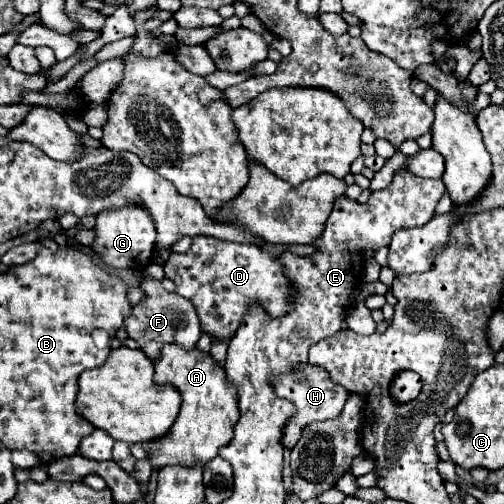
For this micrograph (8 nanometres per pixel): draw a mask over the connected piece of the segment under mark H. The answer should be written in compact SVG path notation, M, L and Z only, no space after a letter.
M303 364L303 366L295 368L291 374L273 374L269 380L271 380L271 386L273 386L275 394L279 398L285 398L285 400L293 402L295 408L297 408L297 412L289 420L289 424L283 426L281 446L287 448L287 450L291 450L297 444L297 440L301 438L301 430L305 426L313 424L313 422L319 422L319 420L331 420L331 418L339 416L343 406L345 406L345 402L347 402L347 398L349 398L349 392L343 386L335 384L329 378L325 368L313 366L313 364Z

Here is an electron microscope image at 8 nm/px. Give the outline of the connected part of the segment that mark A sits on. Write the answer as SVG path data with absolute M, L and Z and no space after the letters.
M169 344L161 352L161 360L155 362L155 380L157 384L169 384L179 390L181 410L165 436L145 444L153 470L165 466L205 466L217 456L219 448L231 442L233 426L239 420L237 398L233 396L233 384L225 380L225 370L213 362L211 354L203 354L197 348L185 352L177 344Z

